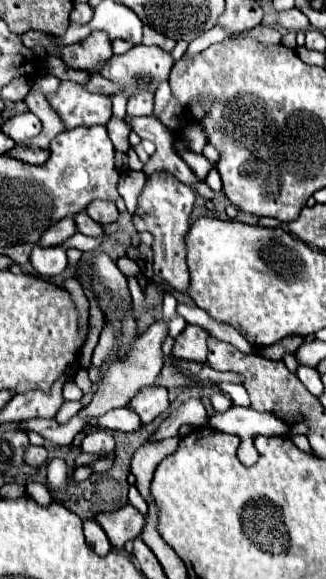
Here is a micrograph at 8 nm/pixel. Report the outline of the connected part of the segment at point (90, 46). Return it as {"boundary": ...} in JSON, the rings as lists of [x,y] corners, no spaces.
{"boundary":[[[101,30],[91,32],[85,40],[69,46],[59,48],[59,58],[73,70],[91,72],[97,62],[109,60],[113,56],[111,40],[107,34],[101,34]]]}

